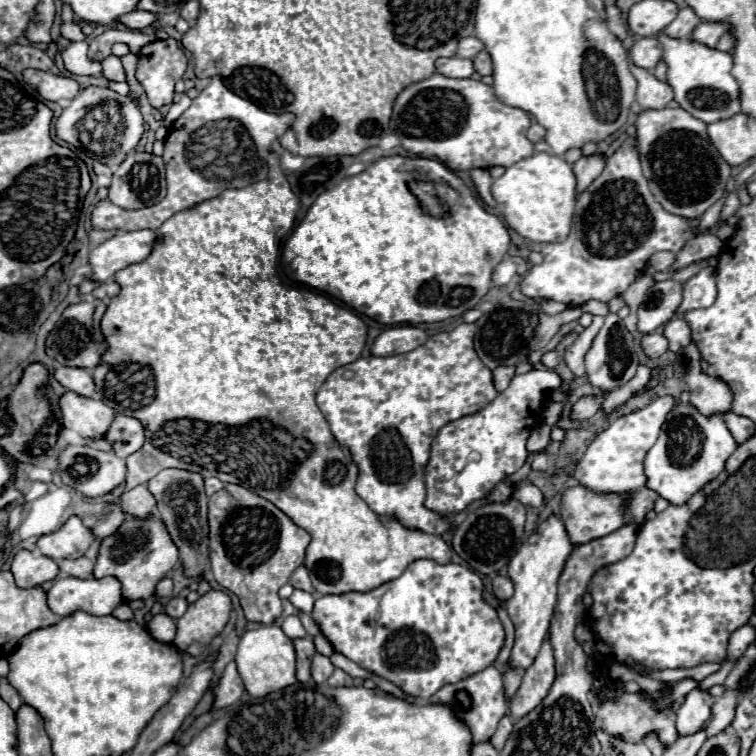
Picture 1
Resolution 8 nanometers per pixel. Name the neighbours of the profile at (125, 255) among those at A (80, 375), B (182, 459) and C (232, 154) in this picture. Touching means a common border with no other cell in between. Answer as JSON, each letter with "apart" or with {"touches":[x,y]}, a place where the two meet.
{"A":"apart","B":{"touches":[139,261]},"C":{"touches":[136,230]}}

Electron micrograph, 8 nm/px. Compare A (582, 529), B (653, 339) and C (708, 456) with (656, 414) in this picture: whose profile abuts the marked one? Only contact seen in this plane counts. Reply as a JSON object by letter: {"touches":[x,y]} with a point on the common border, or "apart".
{"A":{"touches":[606,493]},"B":"apart","C":{"touches":[650,448]}}

